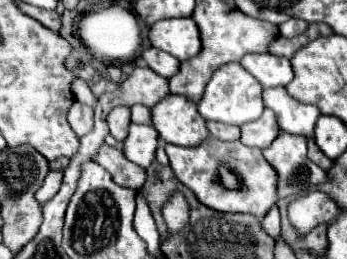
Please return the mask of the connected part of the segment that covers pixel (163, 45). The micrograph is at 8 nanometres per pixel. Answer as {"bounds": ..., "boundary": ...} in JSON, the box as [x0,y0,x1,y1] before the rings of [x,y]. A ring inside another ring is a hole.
{"bounds":[149,18,201,62],"boundary":[[[191,18],[159,20],[151,26],[149,38],[155,48],[173,54],[181,62],[197,56],[201,50],[201,34]]]}

